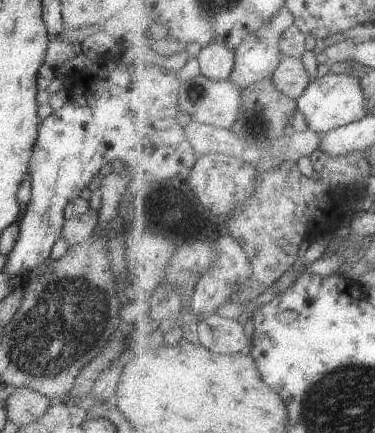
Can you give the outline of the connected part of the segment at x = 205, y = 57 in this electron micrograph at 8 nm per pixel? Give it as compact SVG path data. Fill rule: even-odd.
M214 43L203 47L198 59L202 74L215 81L230 81L237 65L237 50L227 44Z

